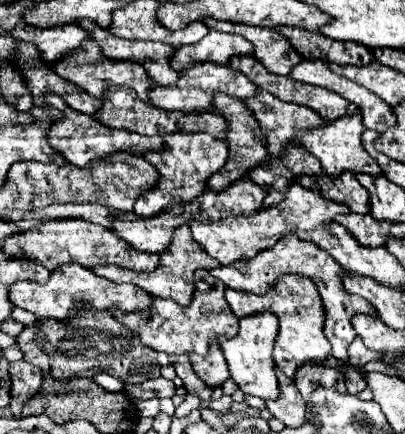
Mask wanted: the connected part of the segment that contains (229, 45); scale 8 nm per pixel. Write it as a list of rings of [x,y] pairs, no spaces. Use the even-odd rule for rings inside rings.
[[[211,30],[205,40],[199,40],[197,44],[185,44],[185,48],[175,48],[169,64],[175,72],[181,72],[189,64],[203,60],[227,64],[233,54],[253,54],[253,44],[243,36]]]

